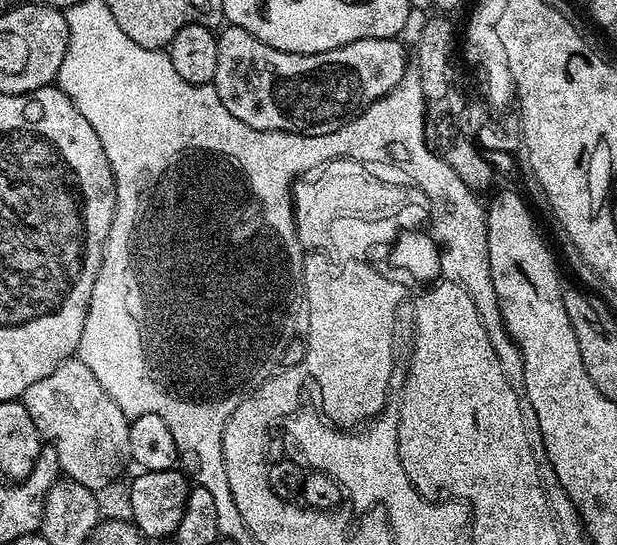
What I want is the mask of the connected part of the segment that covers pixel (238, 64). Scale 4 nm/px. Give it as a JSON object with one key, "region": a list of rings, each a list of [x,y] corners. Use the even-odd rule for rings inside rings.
{"region":[[[224,25],[217,37],[217,72],[213,83],[217,96],[241,124],[258,130],[280,130],[286,134],[337,132],[337,128],[352,122],[369,104],[397,88],[409,68],[408,51],[395,38],[362,38],[325,52],[290,54],[257,40],[257,36],[240,26]]]}

